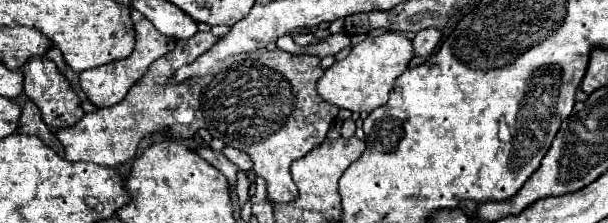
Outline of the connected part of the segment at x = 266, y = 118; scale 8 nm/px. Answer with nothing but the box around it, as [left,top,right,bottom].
[55,31,339,203]

